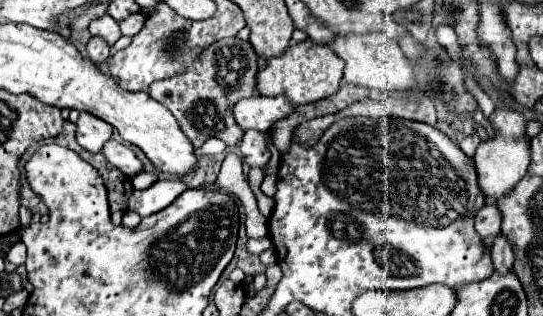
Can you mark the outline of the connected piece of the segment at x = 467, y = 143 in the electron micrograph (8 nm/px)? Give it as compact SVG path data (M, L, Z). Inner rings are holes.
M472 133L472 135L468 135L468 137L464 137L464 139L462 139L460 149L462 149L468 157L474 157L474 151L476 151L478 143L480 143L480 137L478 137L476 133Z

